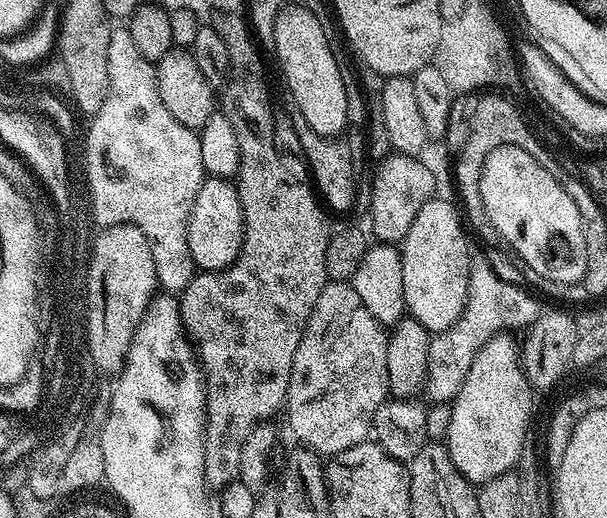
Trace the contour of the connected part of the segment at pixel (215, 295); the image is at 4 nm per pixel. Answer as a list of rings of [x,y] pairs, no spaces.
[[[256,92],[254,98],[256,98],[255,102],[252,100],[236,100],[240,98],[230,98],[234,100],[228,101],[225,108],[224,105],[222,108],[223,115],[230,118],[230,126],[234,126],[234,130],[238,134],[238,146],[240,147],[238,187],[240,189],[240,205],[244,215],[244,241],[240,247],[240,253],[236,261],[229,268],[218,272],[201,271],[194,283],[186,286],[186,290],[179,293],[178,296],[180,302],[180,321],[184,324],[184,331],[198,353],[198,363],[202,369],[206,385],[206,399],[204,401],[206,413],[204,422],[204,483],[212,490],[216,490],[216,488],[217,490],[223,490],[228,485],[239,481],[240,467],[243,460],[242,448],[246,446],[246,440],[250,438],[252,431],[259,427],[260,424],[271,421],[273,419],[272,415],[279,408],[281,411],[285,407],[294,356],[304,337],[304,331],[308,326],[308,319],[312,316],[312,308],[318,302],[318,294],[322,294],[322,290],[330,283],[328,271],[326,270],[326,248],[328,246],[330,227],[328,228],[328,220],[324,217],[325,209],[322,207],[314,188],[304,188],[304,184],[300,184],[300,180],[296,180],[296,172],[293,171],[293,167],[289,167],[285,153],[283,151],[280,152],[279,146],[276,145],[278,120],[269,119],[274,105],[267,100],[269,98],[267,93]]]

